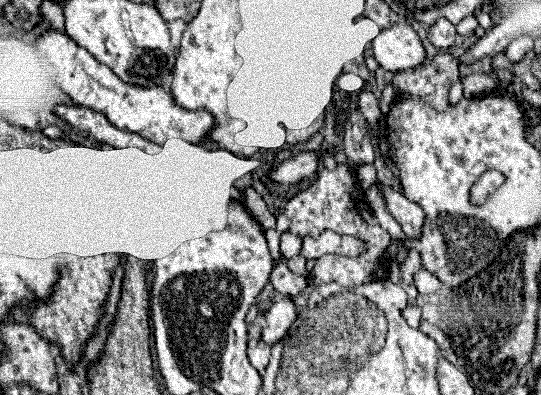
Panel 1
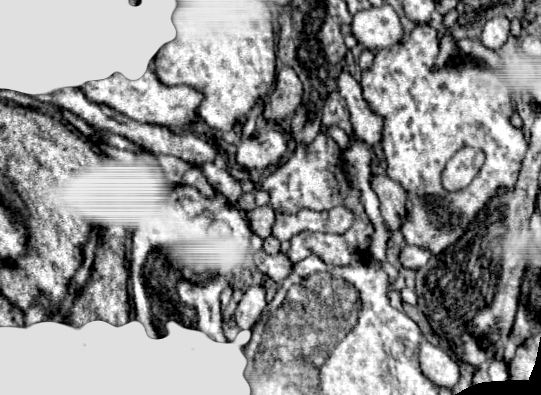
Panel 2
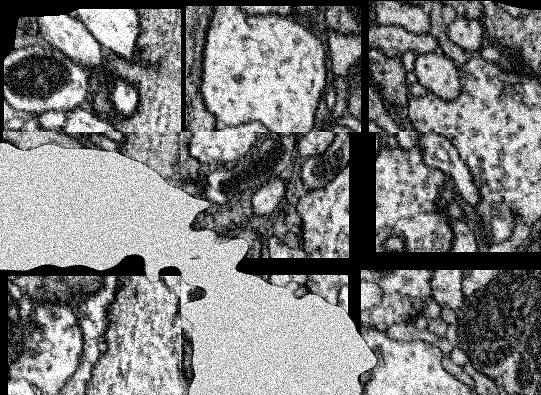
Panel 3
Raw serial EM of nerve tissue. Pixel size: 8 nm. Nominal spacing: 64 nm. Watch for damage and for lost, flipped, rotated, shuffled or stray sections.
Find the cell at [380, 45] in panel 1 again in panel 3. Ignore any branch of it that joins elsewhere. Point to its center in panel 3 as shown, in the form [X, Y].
[437, 73]

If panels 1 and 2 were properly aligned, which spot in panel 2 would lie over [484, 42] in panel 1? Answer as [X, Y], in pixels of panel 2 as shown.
[462, 20]

